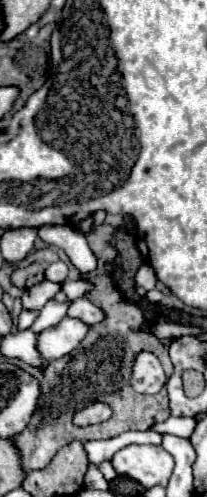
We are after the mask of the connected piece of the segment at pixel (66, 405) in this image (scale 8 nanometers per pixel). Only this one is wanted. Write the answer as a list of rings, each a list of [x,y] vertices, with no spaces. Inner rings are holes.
[[[88,217],[80,223],[80,231],[86,235],[90,249],[98,257],[98,269],[88,275],[82,275],[82,279],[94,285],[94,291],[88,293],[86,297],[92,299],[92,303],[96,303],[100,309],[104,309],[106,319],[102,323],[92,325],[84,341],[70,355],[48,363],[40,385],[42,395],[40,395],[38,409],[32,421],[28,423],[28,427],[20,435],[16,435],[16,445],[22,455],[24,471],[44,469],[58,453],[58,449],[68,445],[70,441],[110,439],[126,431],[148,431],[152,425],[164,423],[170,417],[166,389],[162,389],[156,395],[138,395],[130,385],[132,367],[138,353],[142,351],[154,353],[160,359],[168,377],[172,375],[172,363],[168,357],[166,341],[160,341],[154,333],[138,331],[142,323],[142,311],[136,303],[124,299],[124,293],[118,289],[114,281],[118,251],[112,245],[112,235],[116,233],[116,227],[102,223],[96,231],[92,231],[92,219]],[[94,401],[106,401],[112,407],[112,417],[100,425],[92,425],[86,429],[74,427],[72,415]]]

